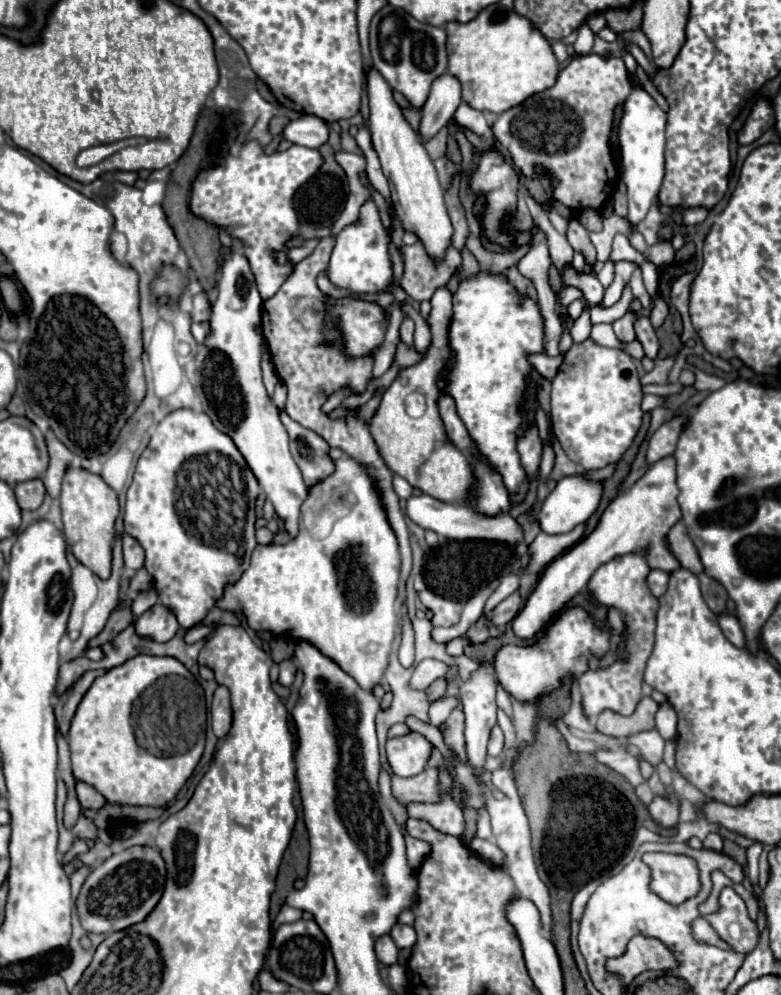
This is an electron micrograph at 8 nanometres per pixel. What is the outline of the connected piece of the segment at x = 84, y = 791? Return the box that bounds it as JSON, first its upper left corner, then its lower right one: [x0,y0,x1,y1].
[76,780,106,810]

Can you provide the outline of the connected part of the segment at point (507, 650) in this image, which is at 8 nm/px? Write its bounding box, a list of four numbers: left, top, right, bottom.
[494,606,610,704]

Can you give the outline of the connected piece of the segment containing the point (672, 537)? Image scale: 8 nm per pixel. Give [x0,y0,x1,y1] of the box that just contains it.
[668,522,704,574]

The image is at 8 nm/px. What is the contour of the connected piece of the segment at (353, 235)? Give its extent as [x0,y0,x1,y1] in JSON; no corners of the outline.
[328,200,392,292]

